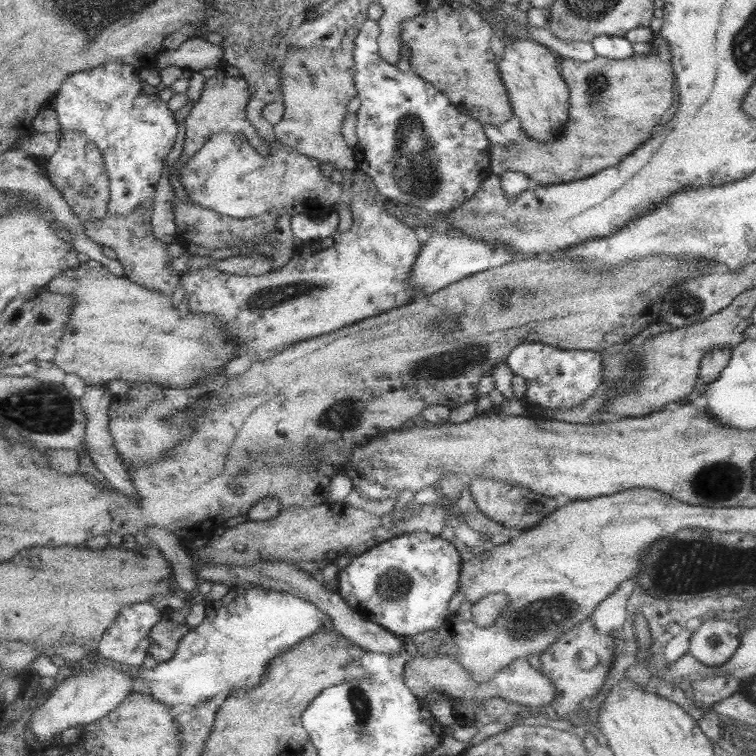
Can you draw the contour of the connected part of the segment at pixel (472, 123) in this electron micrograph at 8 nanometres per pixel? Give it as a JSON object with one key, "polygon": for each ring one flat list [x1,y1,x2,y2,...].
{"polygon":[[367,18,366,24,360,28,360,33,356,38,356,45,354,51,354,58,356,62,356,75,355,82,358,87,358,97,361,99,361,106,358,110,358,145,354,147,355,158,358,159,358,168,365,174,368,174,377,185,378,191,382,192,387,198,388,202,401,206,417,206,422,210,437,218,437,220,445,220,446,216,450,213,450,210,457,209,459,205,463,205,465,201,470,201,471,198,475,198,478,190,482,186,482,182,486,181,494,172,491,164,491,141,487,138,486,129,479,122,479,119,471,118,468,113,464,113,459,110,457,106,451,102,451,99,442,93,431,82,427,82,426,79,421,78,417,73,401,72,397,65,393,63,387,63,382,58,380,53,380,46,378,43,381,27,379,21]]}

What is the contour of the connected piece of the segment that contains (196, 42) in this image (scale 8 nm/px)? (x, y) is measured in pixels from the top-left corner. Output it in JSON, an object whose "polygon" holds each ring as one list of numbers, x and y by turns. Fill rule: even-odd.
{"polygon":[[201,36,184,41,180,47,179,50,163,51,156,68,178,66,192,73,203,68,216,68,224,61,222,45,212,44]]}

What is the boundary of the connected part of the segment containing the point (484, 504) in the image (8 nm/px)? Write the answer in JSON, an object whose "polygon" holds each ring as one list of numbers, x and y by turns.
{"polygon":[[484,475,470,480,469,489,480,512,511,531,527,530,539,524,543,520,542,518,548,514,543,505,539,503,541,496,536,496,536,493,531,493,526,488,512,482,503,482,487,478]]}

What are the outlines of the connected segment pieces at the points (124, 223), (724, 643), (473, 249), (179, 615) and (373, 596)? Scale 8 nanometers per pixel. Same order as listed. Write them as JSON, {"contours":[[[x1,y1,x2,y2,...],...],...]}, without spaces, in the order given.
{"contours":[[[141,206,131,214,114,214,114,211,108,210,108,213,103,217,98,217,98,220,82,220,74,212,92,241,101,246,109,246,118,254,118,261,124,266,127,278,138,282,141,286,150,287,151,290,158,290,166,296,173,296,173,292,181,283,181,272,176,271,172,265,174,258,170,255,168,244,154,235,152,214,153,209,145,210]],[[711,616,703,617,700,625,691,633,688,653,707,667,717,667,726,663,733,651,739,646,737,624,716,623]],[[456,226,439,227,431,233,429,240,419,253,410,274,410,282,420,286,420,290,422,290,419,294,420,297,436,293,438,290,453,285,454,282,465,277,490,269,491,256,493,256,496,247,481,238,467,236]],[[171,607,163,608,161,620,150,632,152,643,149,654,158,663,170,661,175,656,180,642,191,629,183,611]],[[405,533,383,542,373,549,353,557,351,564,341,570,338,593,343,594,347,604,359,610,366,619,379,623,393,634,411,637,441,628,451,615,449,602,460,590,463,557,457,547,435,533]]]}

